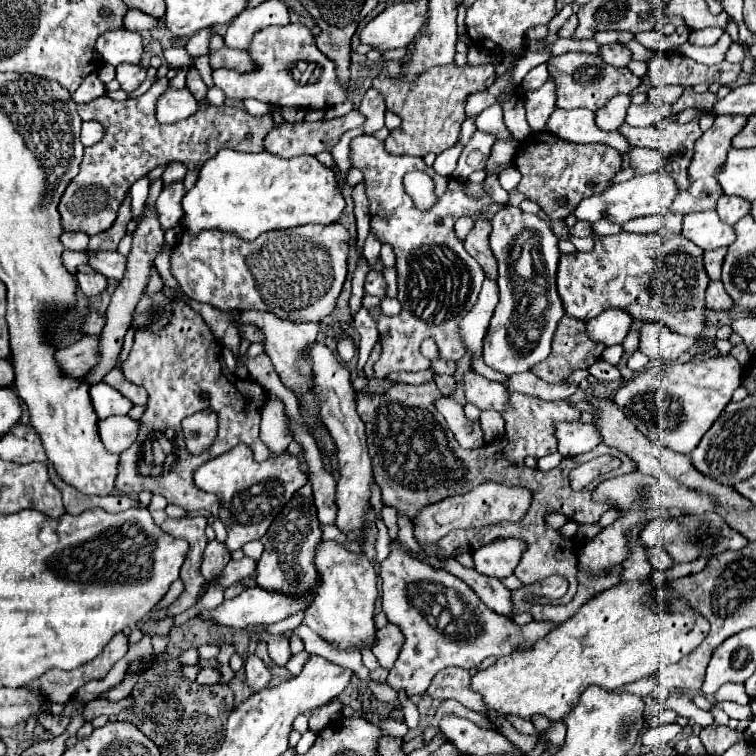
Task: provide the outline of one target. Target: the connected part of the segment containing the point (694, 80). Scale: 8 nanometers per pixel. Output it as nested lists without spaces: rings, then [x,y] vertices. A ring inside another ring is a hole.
[[[656,53],[648,61],[648,79],[652,85],[682,85],[694,87],[698,83],[734,85],[740,73],[740,65],[720,61],[716,65],[704,65],[678,53]]]

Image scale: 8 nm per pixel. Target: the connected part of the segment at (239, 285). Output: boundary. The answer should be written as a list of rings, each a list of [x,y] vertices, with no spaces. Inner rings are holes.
[[[330,223],[326,227],[322,225],[304,225],[304,227],[294,227],[294,229],[284,229],[284,231],[268,231],[262,233],[258,239],[254,241],[244,241],[238,239],[238,235],[230,235],[230,231],[200,231],[198,235],[190,235],[190,231],[182,231],[174,251],[172,251],[172,273],[178,279],[182,291],[200,303],[210,303],[222,311],[246,311],[246,309],[256,309],[256,311],[268,311],[274,313],[280,319],[288,319],[288,321],[322,321],[324,317],[328,317],[338,301],[338,295],[342,291],[344,279],[346,279],[346,257],[348,257],[348,231],[340,225],[340,223]]]

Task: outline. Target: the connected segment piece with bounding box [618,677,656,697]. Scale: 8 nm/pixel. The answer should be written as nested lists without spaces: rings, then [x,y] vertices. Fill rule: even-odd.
[[[644,677],[644,679],[640,679],[638,683],[632,683],[632,685],[626,685],[626,687],[620,687],[618,691],[628,691],[628,693],[636,693],[636,695],[646,697],[654,687],[656,687],[656,681],[654,681],[652,677]]]

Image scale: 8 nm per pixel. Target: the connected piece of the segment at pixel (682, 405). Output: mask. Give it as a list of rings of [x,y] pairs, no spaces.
[[[730,355],[694,363],[652,365],[626,383],[614,395],[614,401],[634,423],[634,427],[646,435],[646,439],[690,455],[702,441],[702,435],[714,425],[714,419],[718,419],[724,411],[726,403],[730,403],[732,393],[740,387],[740,381],[742,367]]]

